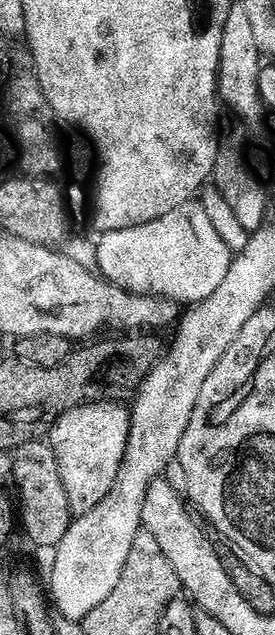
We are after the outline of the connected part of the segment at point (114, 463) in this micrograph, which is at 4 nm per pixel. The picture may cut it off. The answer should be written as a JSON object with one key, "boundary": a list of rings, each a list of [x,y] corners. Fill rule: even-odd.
{"boundary":[[[93,403],[62,415],[52,426],[50,444],[58,459],[58,471],[62,471],[62,487],[66,487],[66,499],[70,499],[73,518],[94,511],[114,487],[118,471],[124,465],[124,453],[128,450],[128,437],[132,434],[132,418],[129,410],[120,403]]]}

